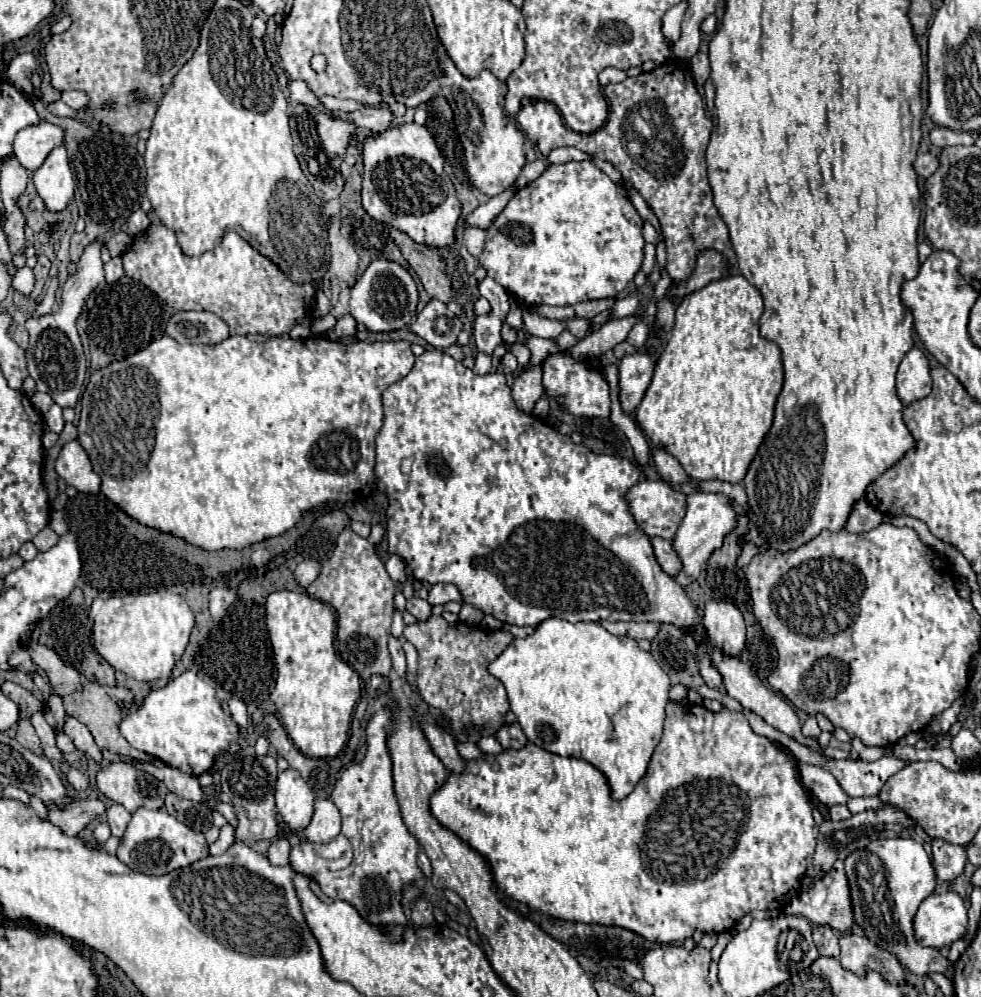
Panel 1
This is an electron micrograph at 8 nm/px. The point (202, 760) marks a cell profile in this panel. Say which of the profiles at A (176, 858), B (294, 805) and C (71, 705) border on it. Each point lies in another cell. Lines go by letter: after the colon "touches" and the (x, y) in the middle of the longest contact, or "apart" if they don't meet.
A: apart
B: apart
C: touches (128, 742)

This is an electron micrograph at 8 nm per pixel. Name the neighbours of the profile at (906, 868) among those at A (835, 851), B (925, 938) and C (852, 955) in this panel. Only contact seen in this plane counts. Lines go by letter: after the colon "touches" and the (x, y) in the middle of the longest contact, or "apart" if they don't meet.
A: touches (886, 838)
B: touches (913, 921)
C: touches (884, 949)

